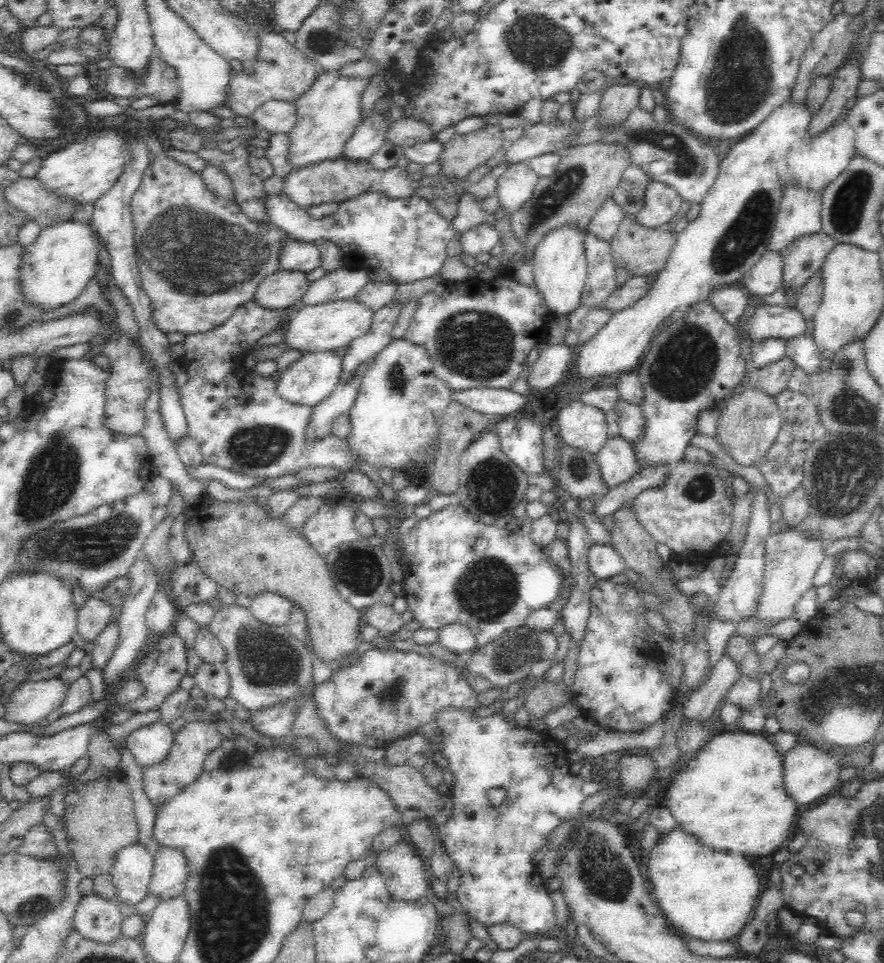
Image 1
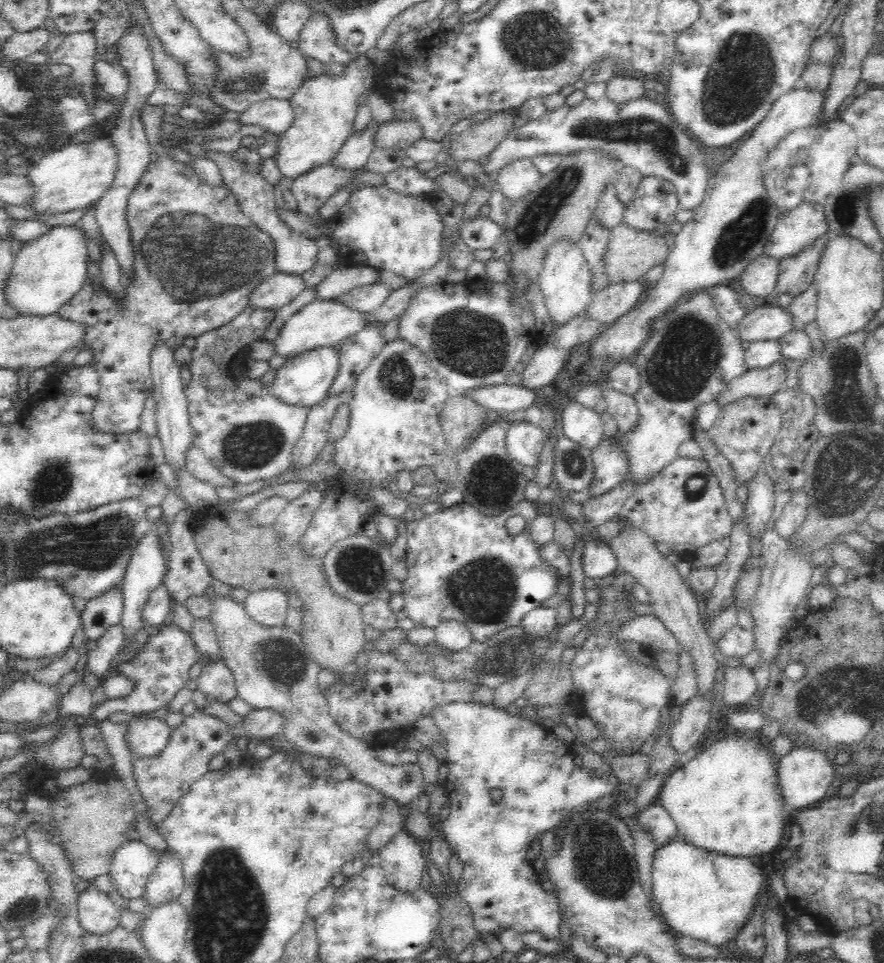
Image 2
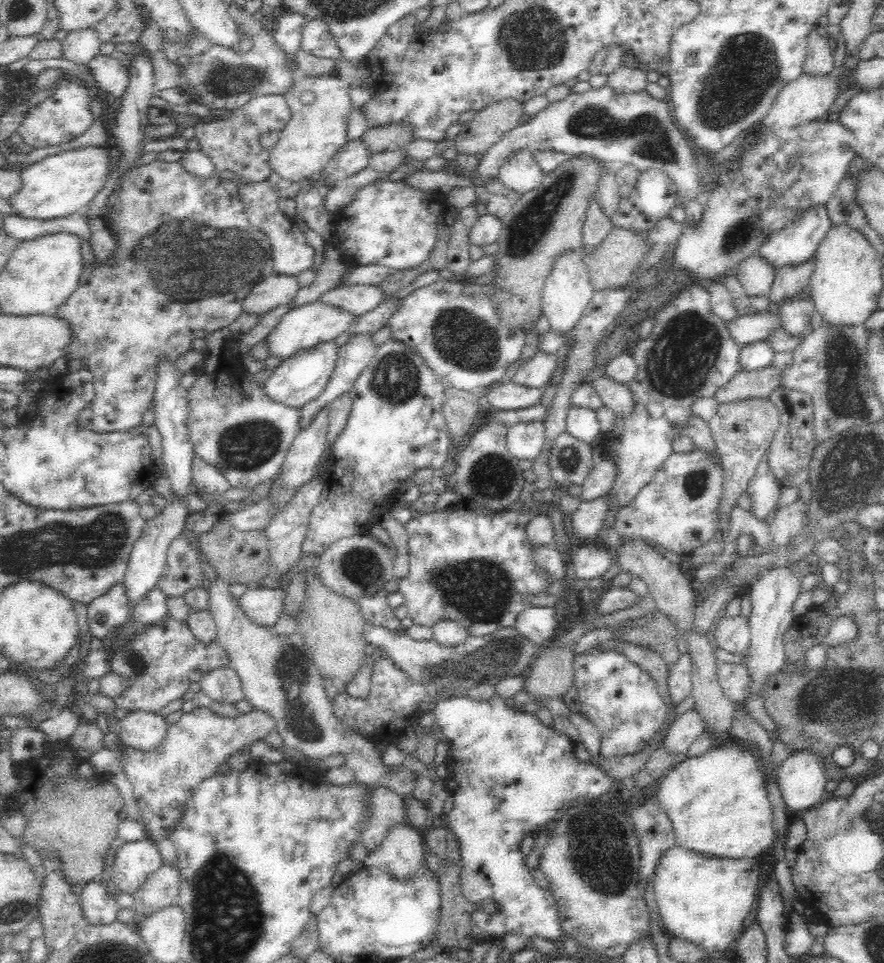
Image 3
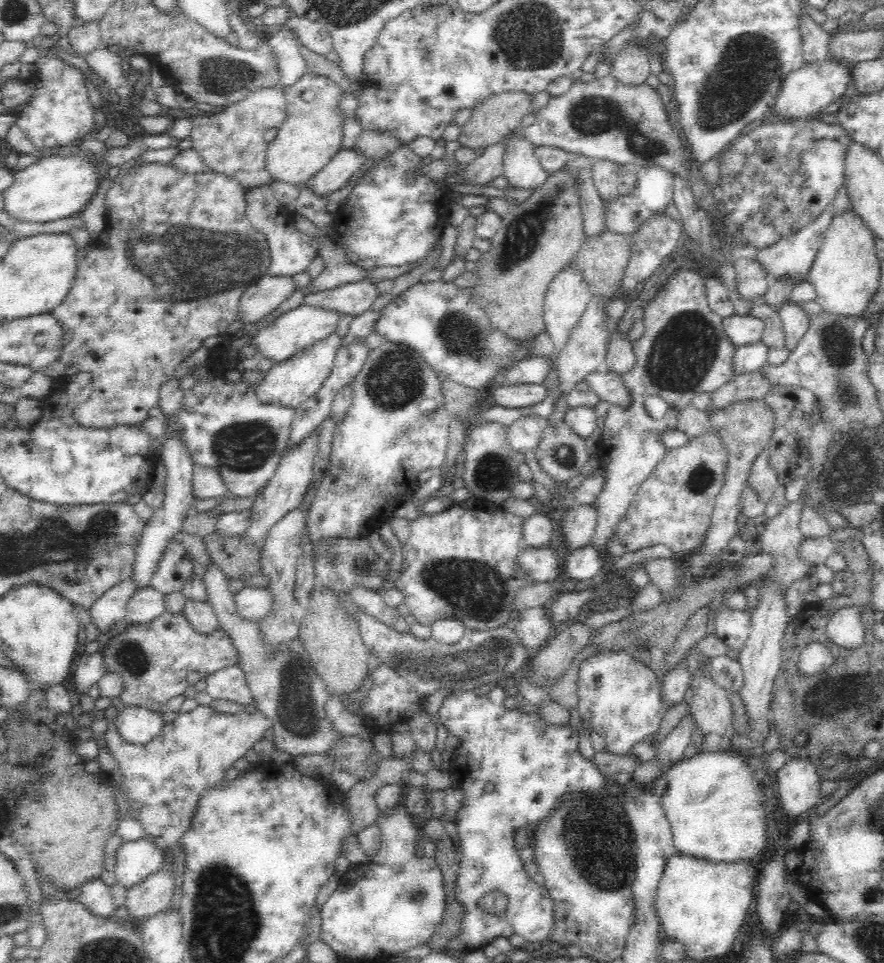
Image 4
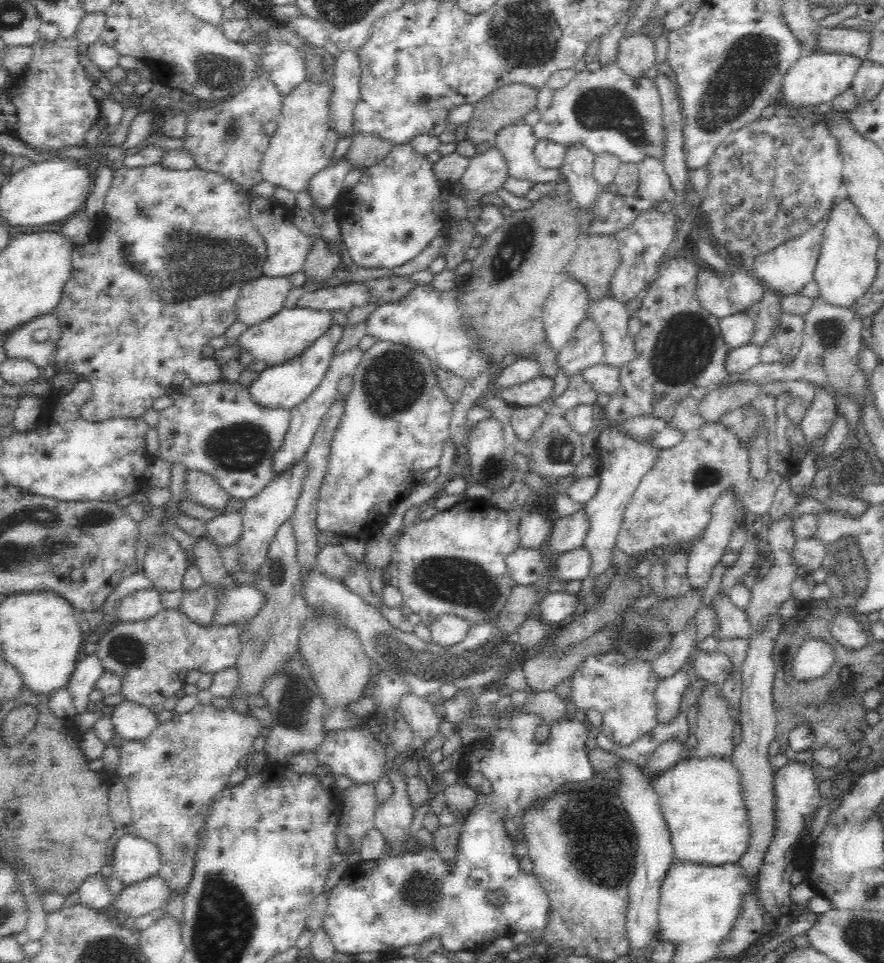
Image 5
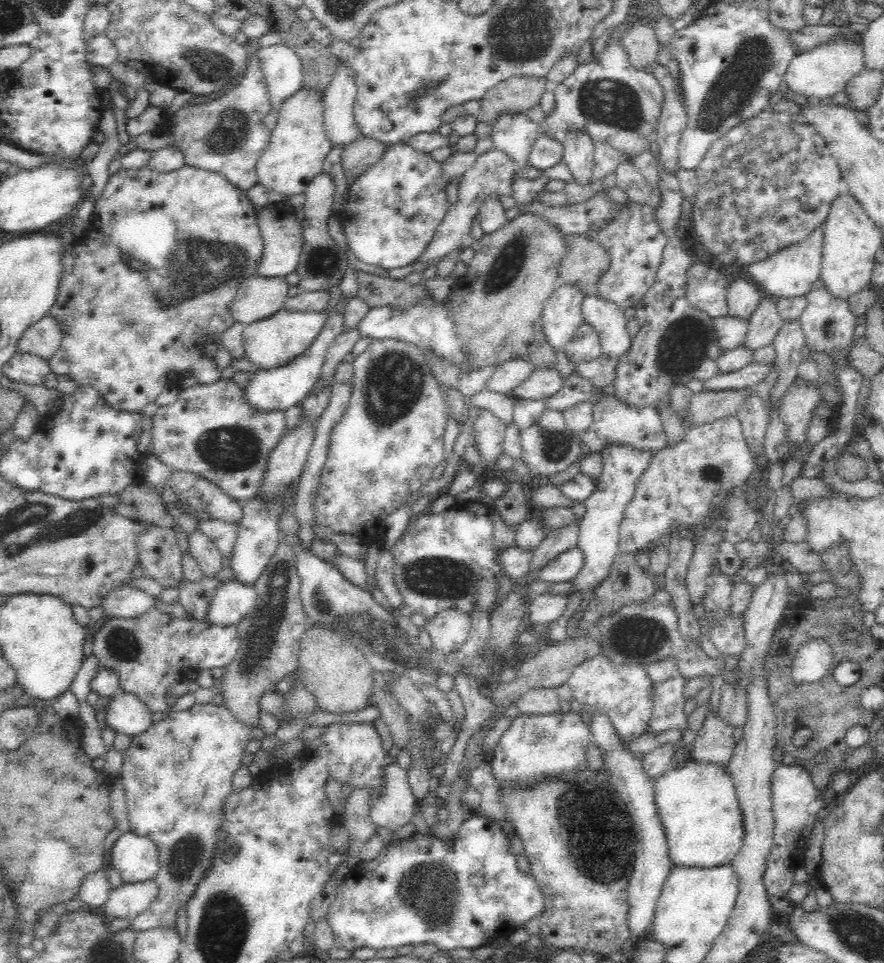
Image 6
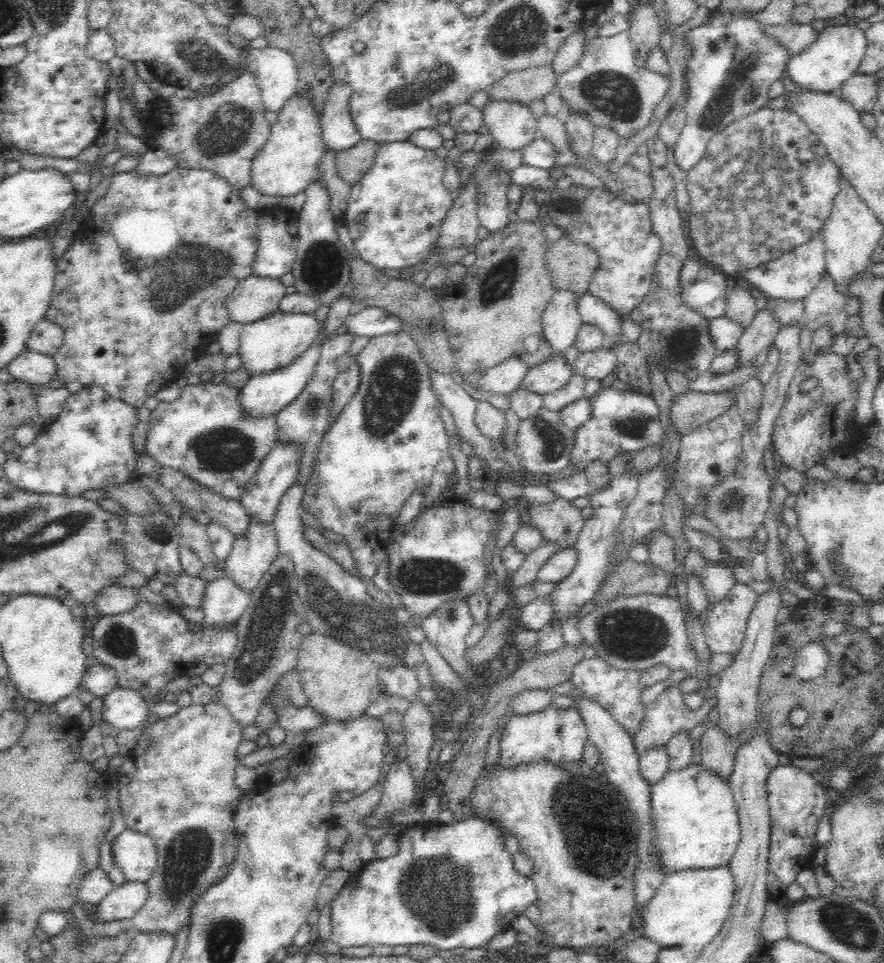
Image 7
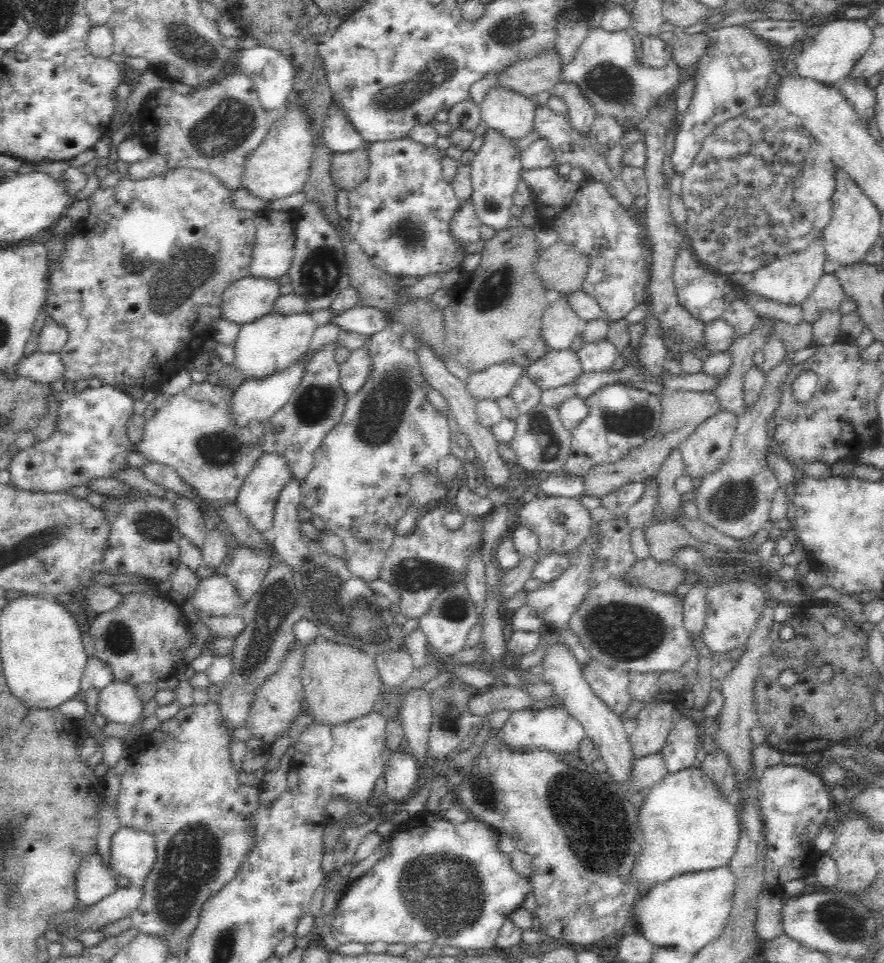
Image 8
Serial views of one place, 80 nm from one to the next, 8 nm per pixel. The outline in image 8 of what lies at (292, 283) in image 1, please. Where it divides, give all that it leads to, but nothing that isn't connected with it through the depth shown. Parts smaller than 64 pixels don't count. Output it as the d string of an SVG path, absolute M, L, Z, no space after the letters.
M248 275L224 289L219 302L221 318L238 325L247 324L272 313L274 300L280 295L280 284L274 279Z

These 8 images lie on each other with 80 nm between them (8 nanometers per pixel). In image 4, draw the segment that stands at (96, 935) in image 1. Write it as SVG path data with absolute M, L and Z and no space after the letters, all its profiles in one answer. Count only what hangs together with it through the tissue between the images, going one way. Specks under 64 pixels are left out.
M99 877L86 881L80 887L80 894L76 899L90 911L103 917L112 917L115 911L116 906L111 895L111 888Z

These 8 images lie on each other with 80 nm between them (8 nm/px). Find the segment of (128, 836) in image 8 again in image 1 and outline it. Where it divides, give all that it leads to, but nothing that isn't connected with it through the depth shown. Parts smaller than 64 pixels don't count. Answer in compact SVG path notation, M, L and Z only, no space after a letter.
M140 842L118 849L109 874L116 887L115 897L119 902L130 906L149 894L154 853Z

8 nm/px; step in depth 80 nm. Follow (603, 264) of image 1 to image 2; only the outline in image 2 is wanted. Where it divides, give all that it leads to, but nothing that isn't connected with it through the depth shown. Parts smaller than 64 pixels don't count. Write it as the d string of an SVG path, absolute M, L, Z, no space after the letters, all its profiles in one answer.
M592 213L589 223L583 230L582 236L578 242L580 250L583 252L584 258L588 261L590 271L592 271L592 292L603 289L608 286L605 280L601 278L603 275L603 264L601 264L601 256L606 248L611 230L608 225L600 223L598 217Z

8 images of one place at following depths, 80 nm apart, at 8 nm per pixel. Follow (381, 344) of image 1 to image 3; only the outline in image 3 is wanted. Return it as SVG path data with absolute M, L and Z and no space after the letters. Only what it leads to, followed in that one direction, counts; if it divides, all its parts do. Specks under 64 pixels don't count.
M350 336L349 341L338 349L336 367L324 391L312 402L302 405L299 409L300 433L314 418L342 394L348 394L361 372L366 369L376 352L376 345L371 336Z

